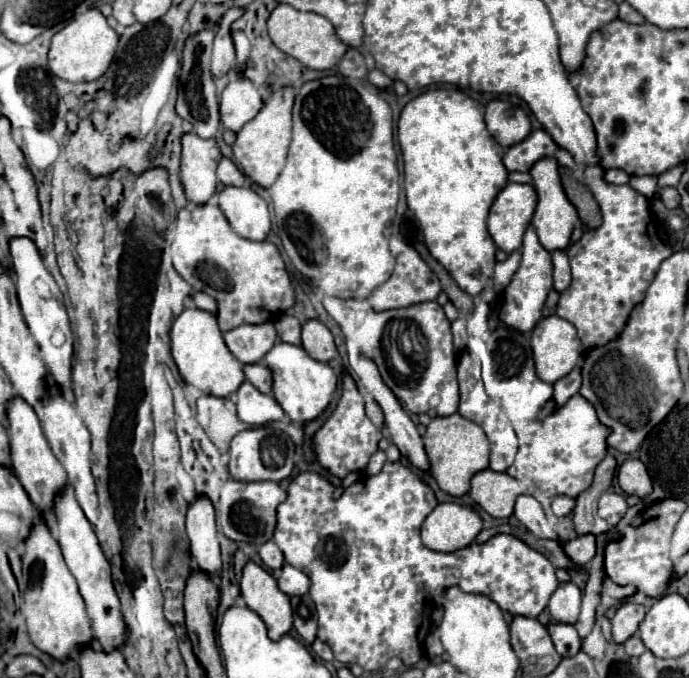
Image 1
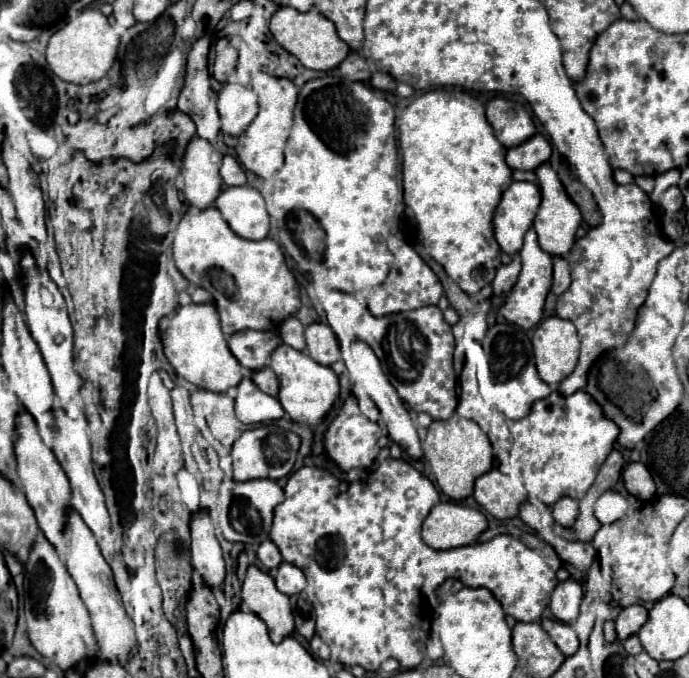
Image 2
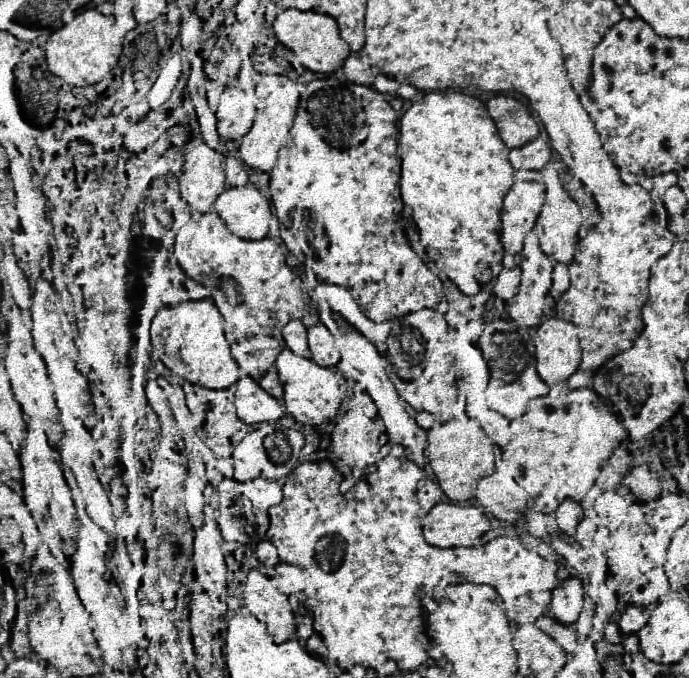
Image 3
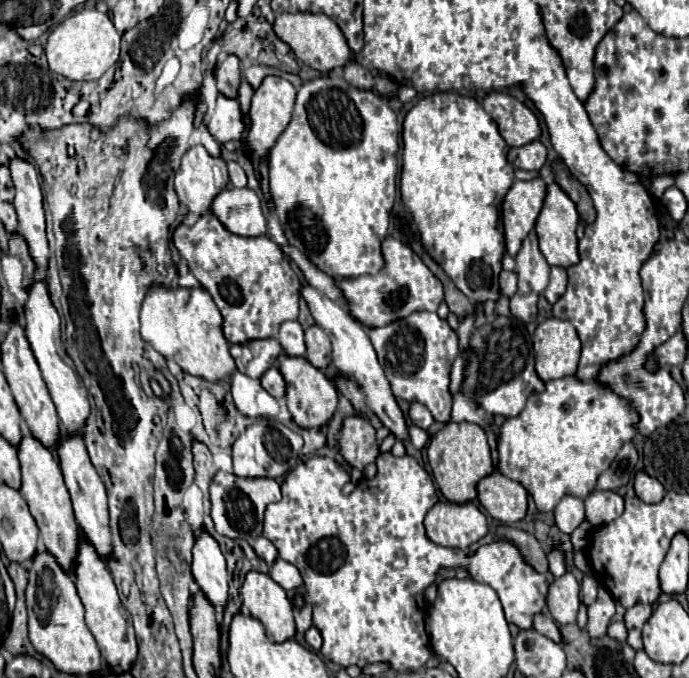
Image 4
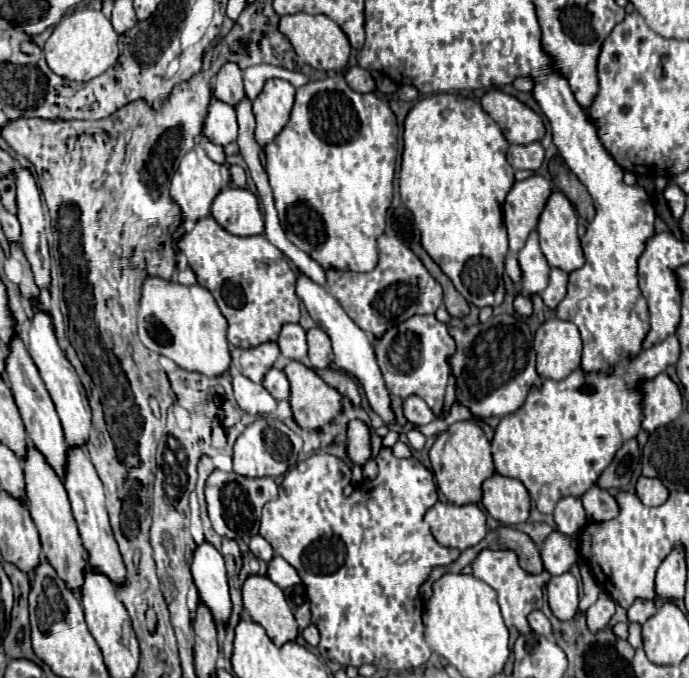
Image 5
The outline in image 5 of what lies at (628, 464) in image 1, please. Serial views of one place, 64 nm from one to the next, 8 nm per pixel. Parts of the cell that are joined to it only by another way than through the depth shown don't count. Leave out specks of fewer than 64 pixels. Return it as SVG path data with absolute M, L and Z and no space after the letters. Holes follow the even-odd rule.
M646 476L638 478L636 494L642 500L642 504L646 504L646 506L660 506L668 498L668 490L658 478L646 478Z

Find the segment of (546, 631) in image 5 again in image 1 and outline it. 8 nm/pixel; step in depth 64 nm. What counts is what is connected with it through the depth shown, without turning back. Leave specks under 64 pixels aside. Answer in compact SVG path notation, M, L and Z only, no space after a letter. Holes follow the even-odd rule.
M548 624L550 638L560 656L576 656L580 652L582 640L572 624Z

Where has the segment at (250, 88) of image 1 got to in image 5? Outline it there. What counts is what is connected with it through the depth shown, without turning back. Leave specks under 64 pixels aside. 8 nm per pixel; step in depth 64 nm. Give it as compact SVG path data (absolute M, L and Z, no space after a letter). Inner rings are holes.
M214 100L210 104L210 112L204 124L204 134L220 146L226 146L238 138L238 122L236 108L224 104L222 100Z

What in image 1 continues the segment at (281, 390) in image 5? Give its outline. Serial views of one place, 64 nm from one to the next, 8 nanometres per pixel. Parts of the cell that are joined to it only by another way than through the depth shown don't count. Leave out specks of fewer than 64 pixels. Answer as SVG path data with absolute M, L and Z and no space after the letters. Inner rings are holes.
M262 362L260 364L246 364L242 370L244 370L244 376L248 378L248 382L252 382L260 392L272 394L272 374Z

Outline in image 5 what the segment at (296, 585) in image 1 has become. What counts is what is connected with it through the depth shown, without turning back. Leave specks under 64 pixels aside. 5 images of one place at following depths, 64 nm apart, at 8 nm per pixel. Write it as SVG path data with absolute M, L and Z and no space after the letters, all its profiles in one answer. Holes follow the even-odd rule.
M274 556L272 562L268 564L268 578L278 584L282 590L300 584L300 576L296 568L292 568L282 556Z

